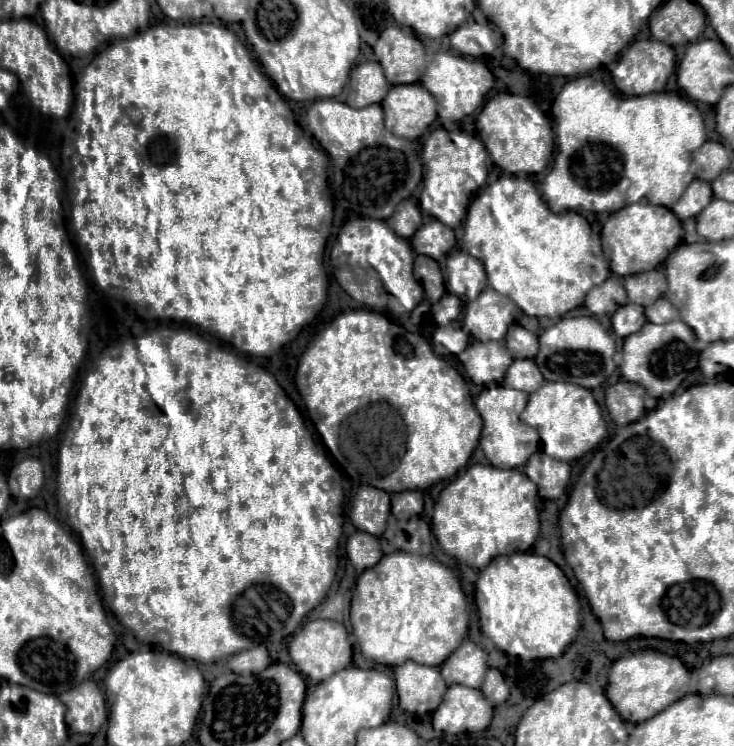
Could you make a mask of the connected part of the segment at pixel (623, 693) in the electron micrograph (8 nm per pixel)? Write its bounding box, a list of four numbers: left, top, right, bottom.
[605,651,689,723]

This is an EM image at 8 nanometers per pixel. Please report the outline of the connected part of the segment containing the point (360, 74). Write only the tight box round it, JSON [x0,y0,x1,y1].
[345,61,389,107]

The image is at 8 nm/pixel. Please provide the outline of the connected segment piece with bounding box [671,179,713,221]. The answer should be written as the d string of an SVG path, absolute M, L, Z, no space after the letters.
M693 179L691 185L681 195L681 199L671 207L671 211L675 211L675 215L681 221L689 219L689 217L697 217L711 203L711 199L713 199L711 185L707 181Z

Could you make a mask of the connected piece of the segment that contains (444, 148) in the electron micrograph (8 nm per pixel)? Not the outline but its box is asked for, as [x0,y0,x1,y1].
[419,129,488,227]

